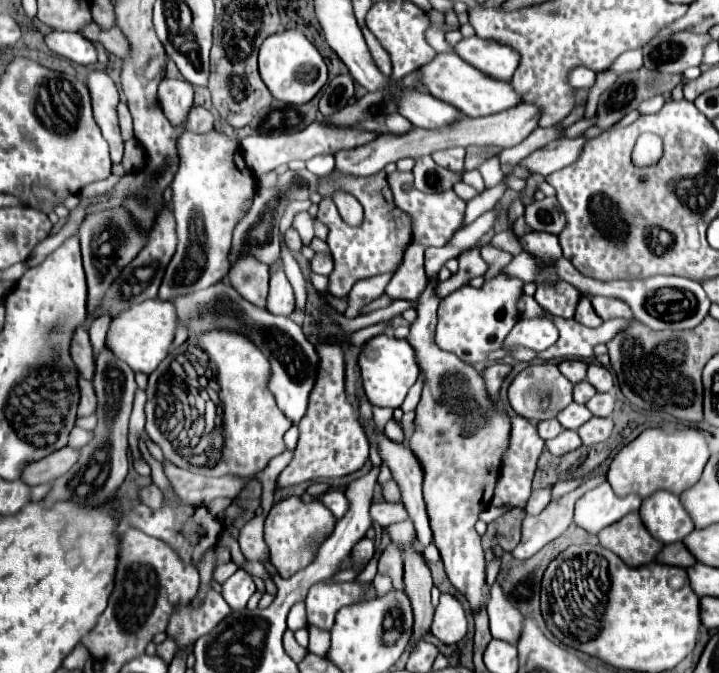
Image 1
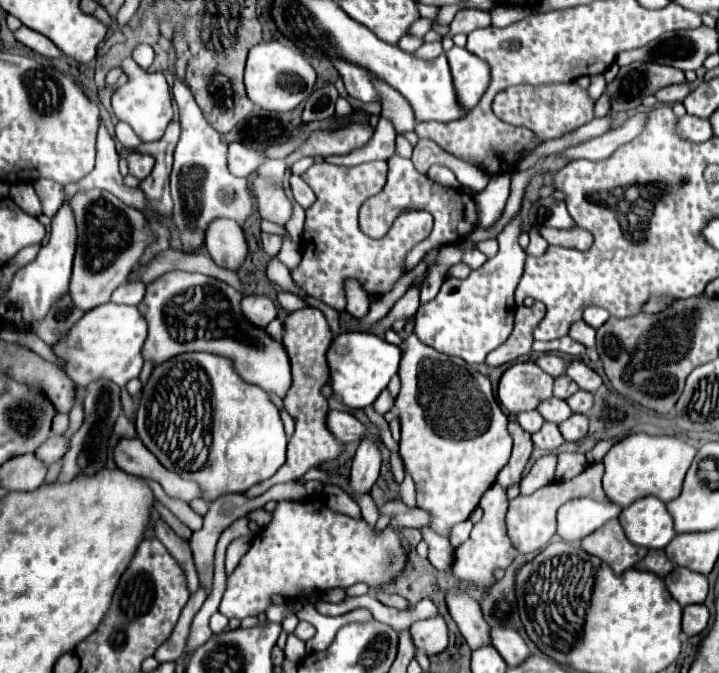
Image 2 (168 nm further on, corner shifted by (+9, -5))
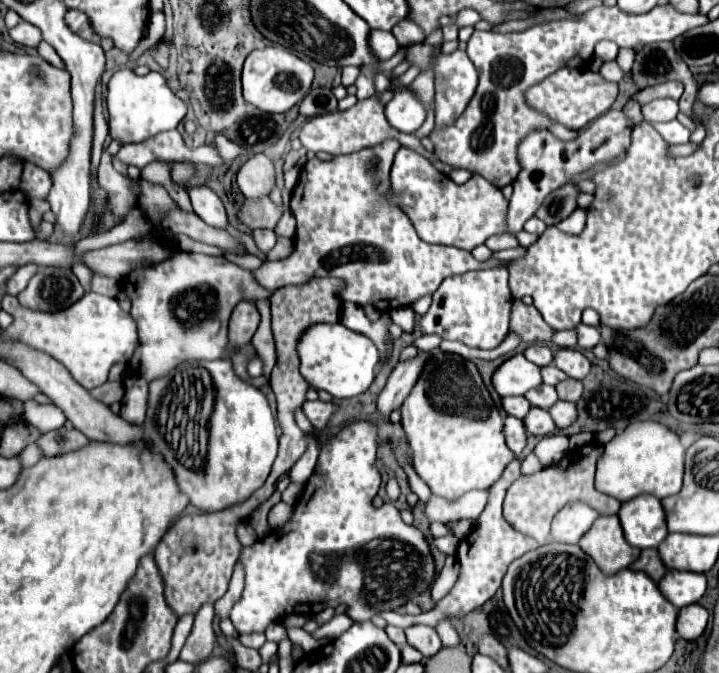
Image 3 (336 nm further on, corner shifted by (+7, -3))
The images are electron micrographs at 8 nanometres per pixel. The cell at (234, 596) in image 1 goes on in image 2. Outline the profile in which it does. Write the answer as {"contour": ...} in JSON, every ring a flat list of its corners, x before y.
{"contour":[[322,494,308,496,302,502,278,502,272,522,266,526,266,530,258,532,258,536,252,540,250,550,240,558,236,570,232,576,228,576,226,592,220,602,220,614,226,618,238,618,244,620,246,616,260,616,266,612,266,608,272,604,272,596,278,594,282,598,292,600,300,594,307,592,326,592,330,588,348,588,352,584,364,582,368,584,370,592,378,592,384,584,394,582,402,570,406,568,408,554,402,548,402,536,400,530,394,526,386,526,380,532,376,526,370,526,364,518,356,520,346,514,334,512,326,506,326,500]]}

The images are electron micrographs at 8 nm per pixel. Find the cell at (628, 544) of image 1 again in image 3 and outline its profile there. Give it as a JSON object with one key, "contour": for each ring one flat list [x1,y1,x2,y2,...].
{"contour":[[600,516,578,546,594,558,606,574,628,568,640,556,640,550,626,542,618,516]]}

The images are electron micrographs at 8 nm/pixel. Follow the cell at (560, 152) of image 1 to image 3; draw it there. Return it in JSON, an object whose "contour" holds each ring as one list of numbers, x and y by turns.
{"contour":[[654,100,646,106,642,106,642,116,648,124,658,124,658,122,670,122,678,114,678,102,676,100]]}

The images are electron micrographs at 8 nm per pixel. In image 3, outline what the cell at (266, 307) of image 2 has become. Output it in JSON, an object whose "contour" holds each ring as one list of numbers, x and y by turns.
{"contour":[[242,300,230,318,230,342,238,344,238,348,250,344,254,332,260,324,260,312,250,300]]}

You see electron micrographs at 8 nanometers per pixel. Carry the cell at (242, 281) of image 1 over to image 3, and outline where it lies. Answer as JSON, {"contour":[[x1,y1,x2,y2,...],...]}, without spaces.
{"contour":[[194,188,194,192,188,192,192,200,194,212,210,226,226,230,228,228,228,214,224,210,222,200,212,192,212,188]]}

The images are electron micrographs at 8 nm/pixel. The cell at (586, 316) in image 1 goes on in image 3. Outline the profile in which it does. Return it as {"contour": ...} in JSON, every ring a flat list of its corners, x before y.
{"contour":[[580,324,576,328,576,334,578,334,578,346,580,348,594,348,598,342,600,342,600,332,598,328,594,326,586,326,586,324]]}

